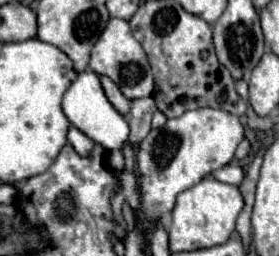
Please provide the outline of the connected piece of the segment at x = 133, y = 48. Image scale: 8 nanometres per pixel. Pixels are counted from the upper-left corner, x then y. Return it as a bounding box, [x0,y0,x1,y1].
[89,19,153,99]

